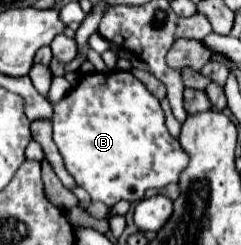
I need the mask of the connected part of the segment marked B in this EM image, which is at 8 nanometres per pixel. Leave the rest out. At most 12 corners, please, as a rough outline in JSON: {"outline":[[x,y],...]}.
{"outline":[[129,71],[85,75],[53,141],[93,201],[137,203],[189,163]]}

